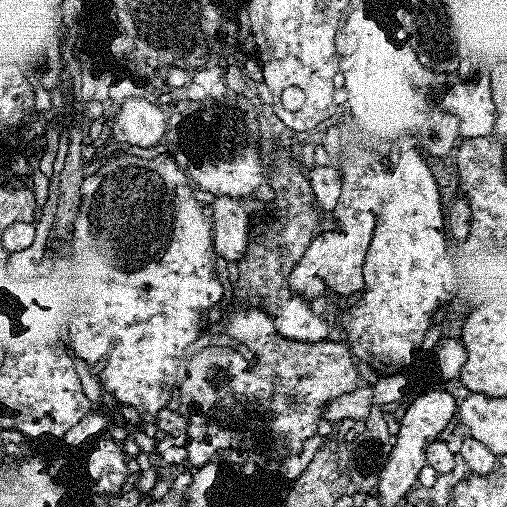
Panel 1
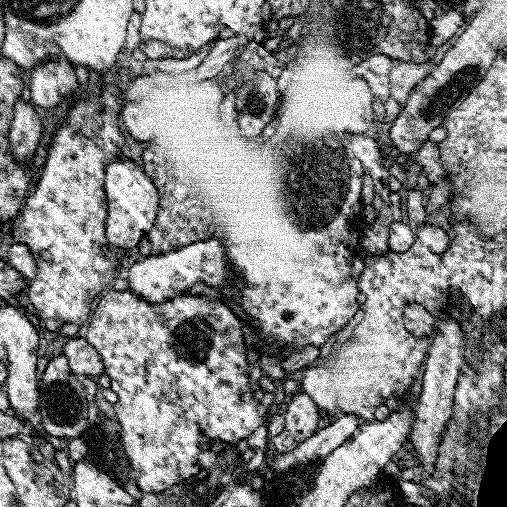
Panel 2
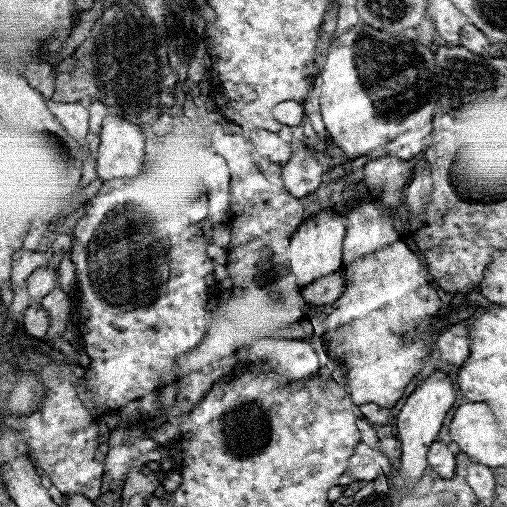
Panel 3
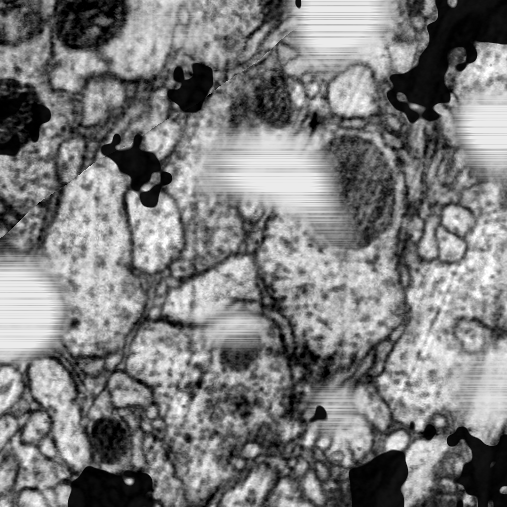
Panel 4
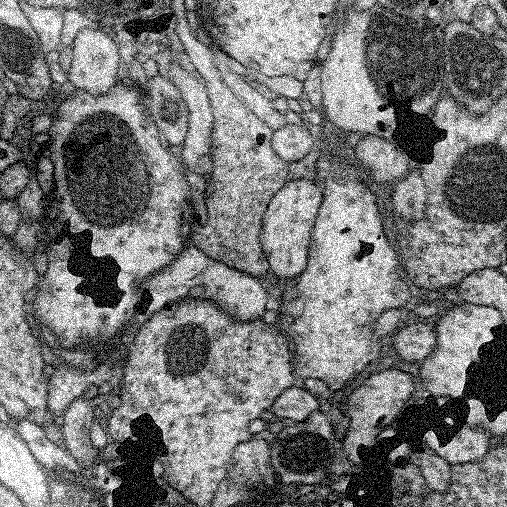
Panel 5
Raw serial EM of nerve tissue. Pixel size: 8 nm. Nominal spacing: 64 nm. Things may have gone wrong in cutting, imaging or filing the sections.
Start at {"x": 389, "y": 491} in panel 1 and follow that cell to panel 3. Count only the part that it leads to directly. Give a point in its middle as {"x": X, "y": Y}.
{"x": 421, "y": 420}

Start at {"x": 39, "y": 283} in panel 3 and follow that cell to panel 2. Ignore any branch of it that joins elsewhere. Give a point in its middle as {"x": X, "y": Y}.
{"x": 431, "y": 238}

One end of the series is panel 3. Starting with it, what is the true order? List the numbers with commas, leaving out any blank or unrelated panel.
3, 5, 2, 4, 1

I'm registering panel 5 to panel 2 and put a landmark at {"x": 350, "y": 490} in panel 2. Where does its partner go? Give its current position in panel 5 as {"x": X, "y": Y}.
{"x": 18, "y": 504}

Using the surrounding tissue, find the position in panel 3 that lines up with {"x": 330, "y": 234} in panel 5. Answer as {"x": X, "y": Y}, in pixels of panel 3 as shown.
{"x": 359, "y": 260}

